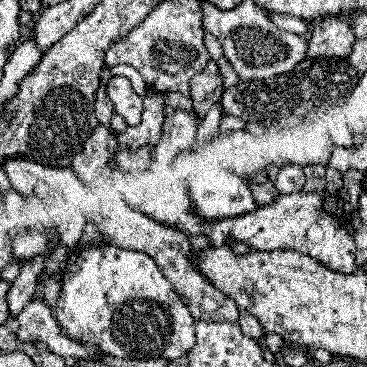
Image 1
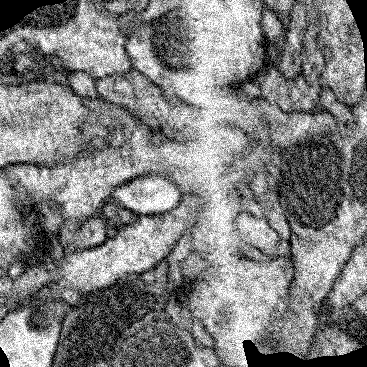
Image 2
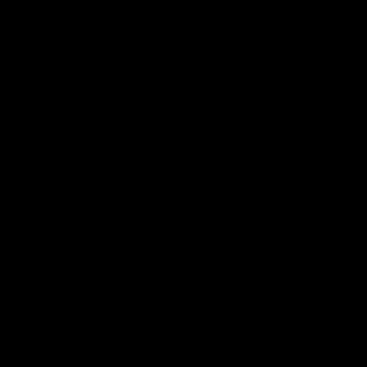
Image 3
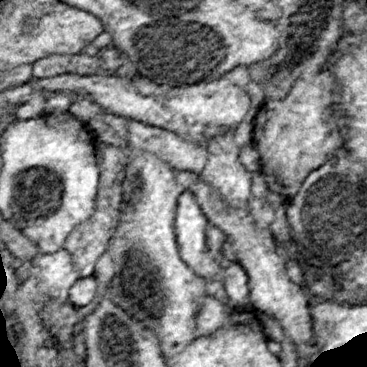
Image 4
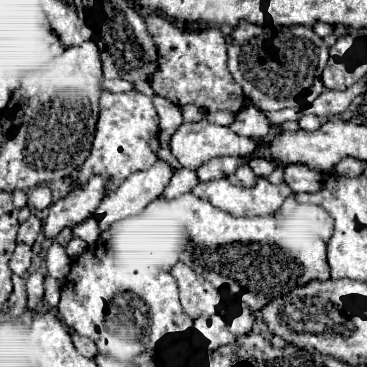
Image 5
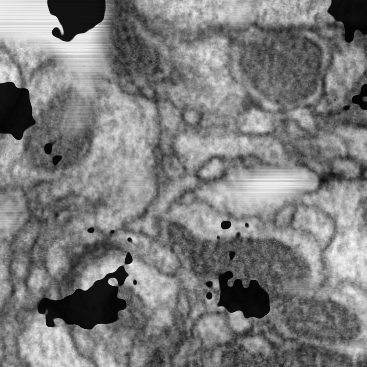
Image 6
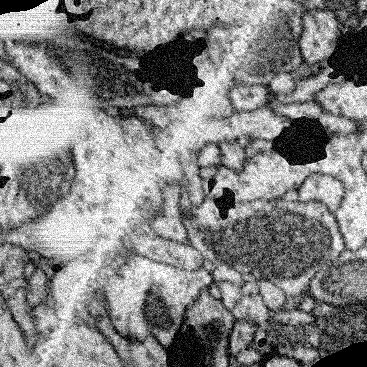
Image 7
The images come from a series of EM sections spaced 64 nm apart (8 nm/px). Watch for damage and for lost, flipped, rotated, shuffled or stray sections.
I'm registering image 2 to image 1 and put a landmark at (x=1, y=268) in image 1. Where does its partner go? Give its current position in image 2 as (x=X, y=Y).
(x=327, y=24)

